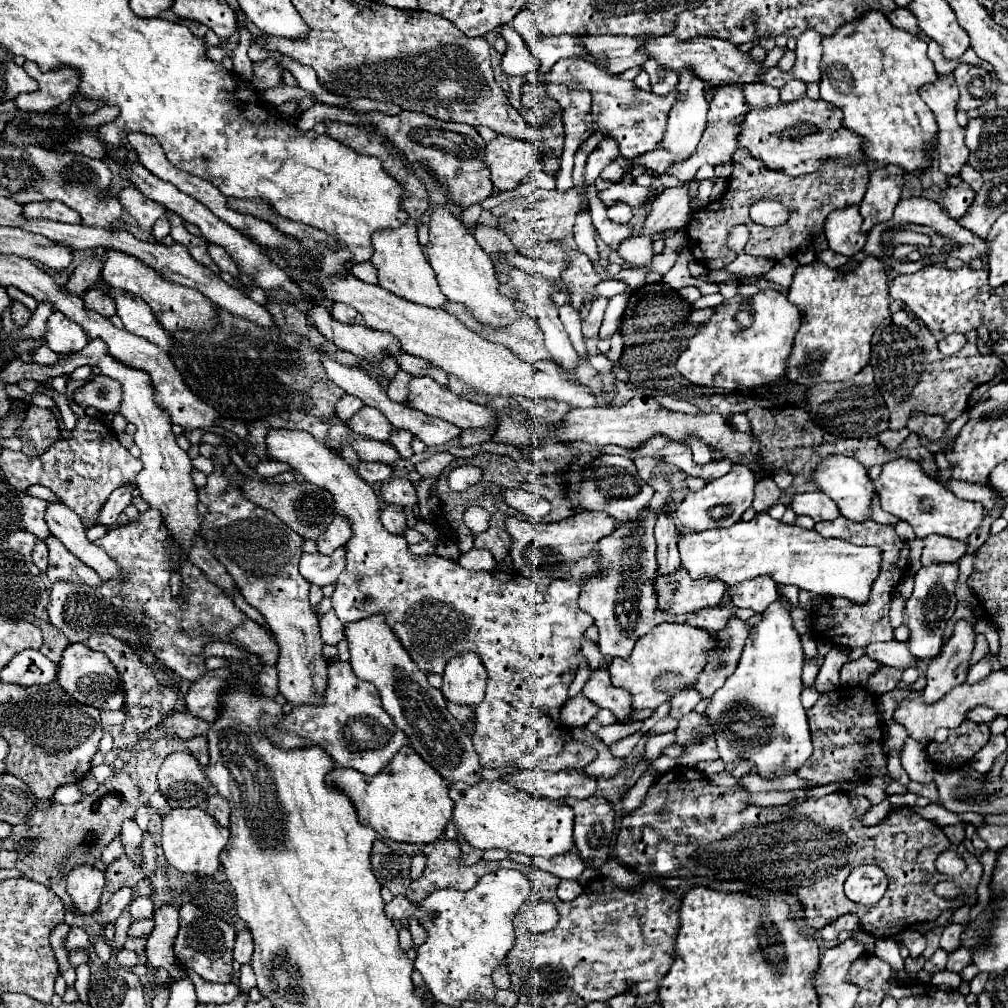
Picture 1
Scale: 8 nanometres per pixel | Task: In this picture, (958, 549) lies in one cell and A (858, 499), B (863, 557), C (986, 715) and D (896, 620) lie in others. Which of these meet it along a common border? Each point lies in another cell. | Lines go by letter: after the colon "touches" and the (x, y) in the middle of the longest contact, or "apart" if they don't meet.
A: apart
B: apart
C: apart
D: apart

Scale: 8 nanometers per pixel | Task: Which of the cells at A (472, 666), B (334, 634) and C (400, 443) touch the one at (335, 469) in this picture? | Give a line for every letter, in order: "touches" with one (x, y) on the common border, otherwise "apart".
A: touches (483, 665)
B: touches (338, 617)
C: apart

